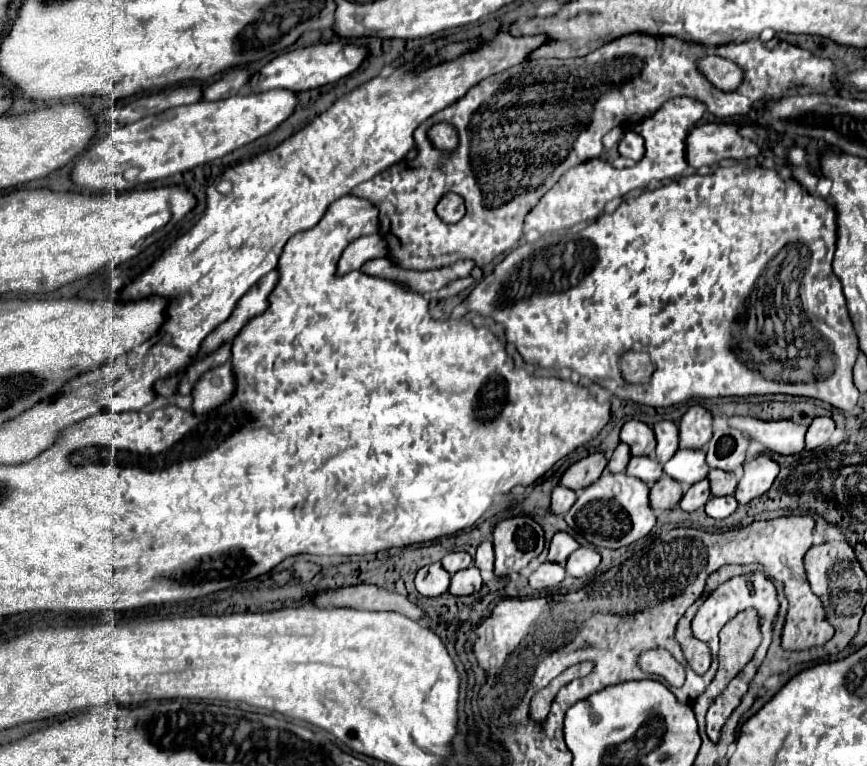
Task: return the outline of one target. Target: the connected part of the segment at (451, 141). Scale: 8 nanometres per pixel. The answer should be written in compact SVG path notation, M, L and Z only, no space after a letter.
M438 122L434 124L434 128L428 130L428 138L430 142L438 148L438 150L454 150L458 146L458 132L454 130L454 126L450 126L448 122Z

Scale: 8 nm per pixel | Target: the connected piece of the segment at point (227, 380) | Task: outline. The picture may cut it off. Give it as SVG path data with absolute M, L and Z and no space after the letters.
M226 362L218 368L208 370L200 376L194 386L194 414L208 414L210 410L222 406L234 394L234 374L232 366Z

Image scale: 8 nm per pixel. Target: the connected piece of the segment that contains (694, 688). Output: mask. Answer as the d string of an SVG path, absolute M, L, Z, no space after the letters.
M719 647L712 649L712 662L709 670L704 675L698 675L694 670L690 670L690 666L686 664L686 684L682 688L672 688L672 692L676 694L676 698L680 702L690 704L694 698L698 698L708 684L712 682L718 669L718 651Z

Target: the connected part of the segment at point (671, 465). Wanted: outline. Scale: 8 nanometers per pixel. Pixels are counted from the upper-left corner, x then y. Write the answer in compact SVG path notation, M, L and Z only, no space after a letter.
M678 450L666 464L664 464L664 472L678 480L684 486L692 486L700 480L706 478L708 474L708 466L706 466L706 454L704 450Z

